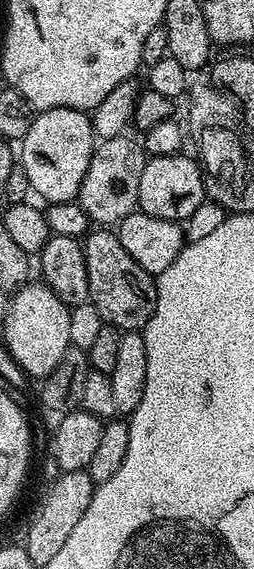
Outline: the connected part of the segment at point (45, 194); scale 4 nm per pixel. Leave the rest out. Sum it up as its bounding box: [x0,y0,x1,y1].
[18,109,98,204]

